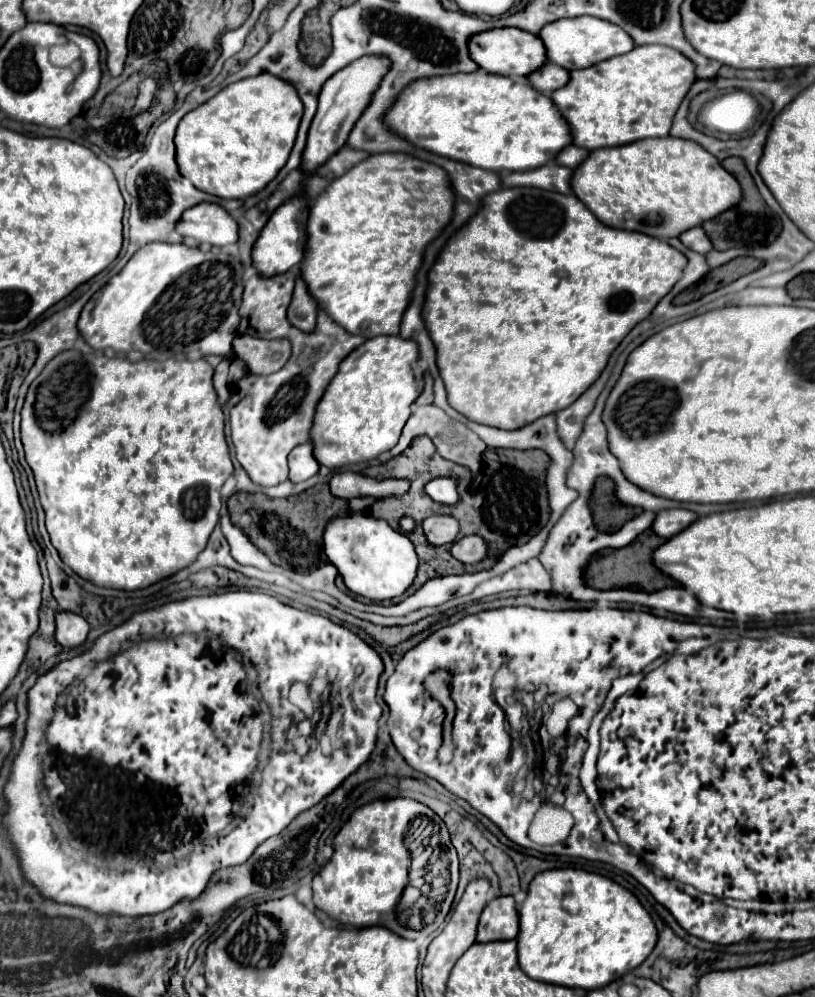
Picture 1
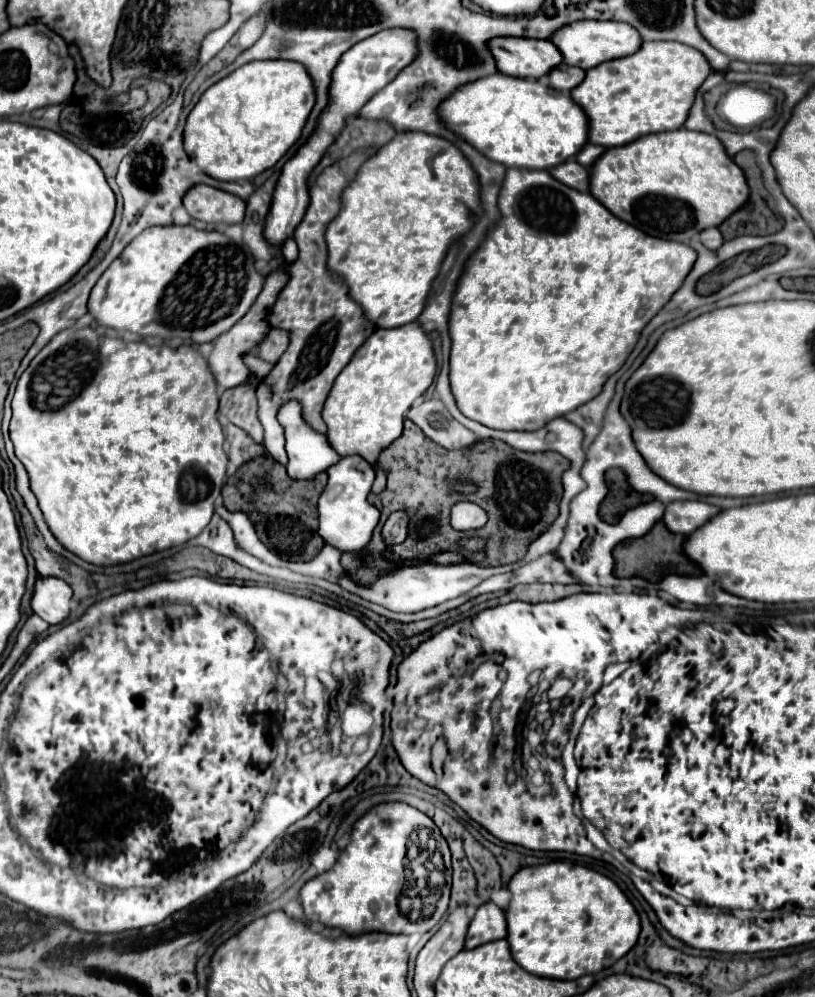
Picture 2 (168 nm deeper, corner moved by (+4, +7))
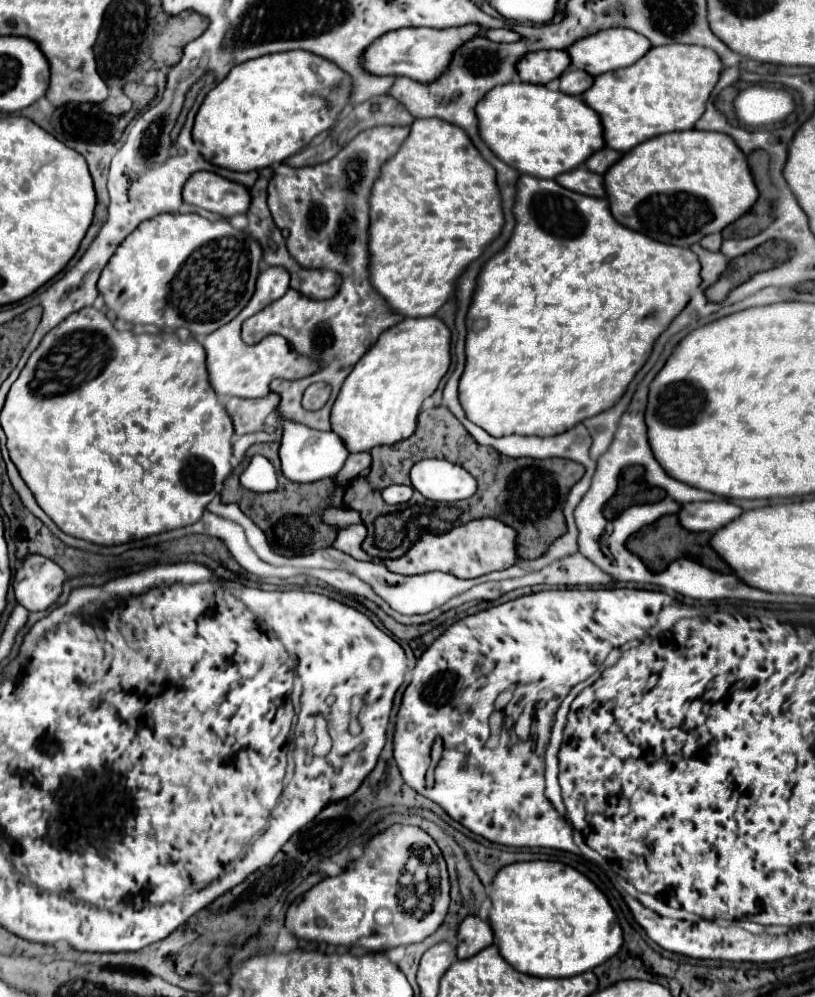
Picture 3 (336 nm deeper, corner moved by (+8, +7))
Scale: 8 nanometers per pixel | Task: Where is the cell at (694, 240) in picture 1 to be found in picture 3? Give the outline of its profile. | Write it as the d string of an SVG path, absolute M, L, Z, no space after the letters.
M708 234L708 236L704 236L700 240L700 246L704 246L710 252L718 252L720 250L720 244L722 244L722 236L720 234Z

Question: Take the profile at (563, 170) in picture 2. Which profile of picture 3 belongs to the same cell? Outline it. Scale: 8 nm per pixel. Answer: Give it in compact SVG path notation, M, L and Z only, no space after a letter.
M578 166L570 172L564 172L556 176L556 182L566 186L568 190L586 194L586 196L596 196L596 198L606 198L606 190L602 184L602 176L586 170L584 166Z

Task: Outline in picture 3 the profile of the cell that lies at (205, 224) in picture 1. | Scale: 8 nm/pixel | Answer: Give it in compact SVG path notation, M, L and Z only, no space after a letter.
M212 172L192 174L192 178L184 184L182 198L186 204L220 214L222 218L244 214L250 206L248 188Z

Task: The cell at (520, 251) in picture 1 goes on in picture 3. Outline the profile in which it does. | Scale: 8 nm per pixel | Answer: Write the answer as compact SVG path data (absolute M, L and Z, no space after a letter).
M522 174L516 184L516 204L512 212L516 218L516 226L510 240L496 256L492 256L482 266L476 278L476 288L474 288L472 302L466 314L466 346L464 346L466 362L464 362L464 372L460 376L460 382L458 382L458 396L466 412L466 418L478 424L480 428L484 428L492 436L512 436L512 434L552 436L616 404L616 400L624 394L634 374L644 366L646 358L650 356L652 344L658 338L658 334L666 330L670 320L688 304L694 288L700 284L700 276L698 276L700 264L698 264L696 254L690 248L662 244L658 240L648 238L646 234L620 226L612 218L606 198L594 198L594 196L572 192L560 186L556 180L544 180L544 178Z

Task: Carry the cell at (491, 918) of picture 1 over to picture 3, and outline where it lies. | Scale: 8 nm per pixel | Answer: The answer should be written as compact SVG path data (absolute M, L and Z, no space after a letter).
M466 916L458 930L458 958L470 958L482 948L490 946L494 940L494 932L488 922L480 920L478 916Z

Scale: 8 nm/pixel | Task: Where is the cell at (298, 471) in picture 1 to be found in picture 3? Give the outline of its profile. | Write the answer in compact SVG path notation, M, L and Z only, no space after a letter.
M278 414L278 424L282 428L280 438L280 462L282 462L282 474L292 482L316 482L320 478L332 478L338 474L338 470L344 466L348 458L346 446L340 442L340 438L332 432L314 430L310 426L304 426L300 422L288 420Z

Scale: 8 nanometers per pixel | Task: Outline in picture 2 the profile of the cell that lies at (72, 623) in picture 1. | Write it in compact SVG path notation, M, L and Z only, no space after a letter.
M40 576L34 584L34 594L30 606L48 624L60 624L70 612L72 588L62 578Z

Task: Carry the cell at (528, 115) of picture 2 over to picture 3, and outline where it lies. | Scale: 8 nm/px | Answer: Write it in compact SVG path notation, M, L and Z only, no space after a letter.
M516 80L494 86L484 94L484 100L476 104L474 112L478 118L480 138L502 162L508 162L508 166L512 166L520 174L530 174L536 178L556 178L558 174L580 166L590 154L604 146L600 118L590 106L586 106L578 96L552 92L540 84L524 84Z

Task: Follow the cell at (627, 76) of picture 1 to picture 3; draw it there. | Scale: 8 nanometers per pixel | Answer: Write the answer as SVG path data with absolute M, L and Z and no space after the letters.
M688 44L652 46L632 66L596 76L590 90L582 92L580 98L600 116L606 146L628 152L658 134L692 128L704 112L704 104L722 70L720 58L710 48Z

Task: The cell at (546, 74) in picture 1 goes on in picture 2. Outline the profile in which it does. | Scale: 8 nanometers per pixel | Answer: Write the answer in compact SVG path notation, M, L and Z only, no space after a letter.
M562 62L548 76L550 76L550 86L552 88L556 88L560 92L570 92L572 88L576 88L584 80L586 72L576 68L576 66L568 66L566 62Z

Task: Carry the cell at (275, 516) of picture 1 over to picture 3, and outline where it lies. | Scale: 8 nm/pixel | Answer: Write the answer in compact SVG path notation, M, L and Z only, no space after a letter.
M254 444L248 450L248 454L244 456L244 460L226 478L224 488L222 488L222 502L238 504L240 510L248 518L252 518L254 524L266 534L266 538L270 542L270 548L276 554L302 556L302 554L312 554L312 552L316 552L320 548L332 546L338 532L332 530L330 526L324 526L324 522L320 522L320 514L328 506L330 500L334 504L342 504L342 490L338 490L330 478L310 482L310 484L298 484L298 482L290 482L282 474L278 474L278 490L268 492L268 494L256 494L256 492L250 492L250 490L240 486L238 476L242 472L242 464L248 464L254 454L266 456L274 464L276 472L280 472L280 460L276 456L276 448L278 448L278 444Z

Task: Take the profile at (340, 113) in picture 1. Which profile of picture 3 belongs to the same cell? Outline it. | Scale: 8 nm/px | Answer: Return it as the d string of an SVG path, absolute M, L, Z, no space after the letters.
M460 26L460 28L448 28L448 30L434 30L434 28L400 28L400 30L392 30L382 34L382 38L376 38L360 56L360 66L364 66L362 70L368 74L376 74L376 76L408 76L408 78L416 78L420 82L432 82L432 78L438 78L456 46L462 46L468 38L476 36L476 34L484 34L486 38L494 40L494 42L518 42L522 36L510 28L500 28L500 30L488 30L482 32L478 26Z

